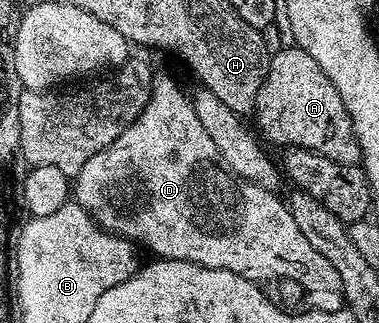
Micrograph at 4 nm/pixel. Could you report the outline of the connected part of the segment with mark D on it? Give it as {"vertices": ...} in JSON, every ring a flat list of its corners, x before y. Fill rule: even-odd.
{"vertices":[[157,78,154,79,153,93,143,110,143,114,139,114,139,118,135,123,127,126,123,130,123,134,119,134,119,138,115,138,115,142,111,142,111,146,99,150,99,154,87,158,83,170,79,170,72,181,71,192,75,197,76,203,89,211,89,215,97,221,99,227,104,228,107,232,113,232,117,236,122,236,124,240,132,240,134,244,140,246,144,251,146,248,147,251,154,252,152,254,154,257,163,260,186,260,204,268,226,268,232,272,242,274,270,272,273,276,282,276,285,280,294,280,299,287,306,288,309,292,340,293,341,279,339,278,339,270,335,270,335,266,331,266,331,262,327,262,327,258,323,258,323,254,319,254,319,250,315,250,315,246,311,246,311,242,307,242,307,237,300,232,295,218,291,218,291,210,288,203,282,197,280,200,276,191,259,186,250,180,243,180,239,176,234,176,221,163,220,159,221,155,215,146,215,142,211,142,211,134,207,134,207,130,203,130,203,122,199,122,199,114,195,114,195,106,192,99,188,95,184,96,181,93,181,88,175,81]]}

